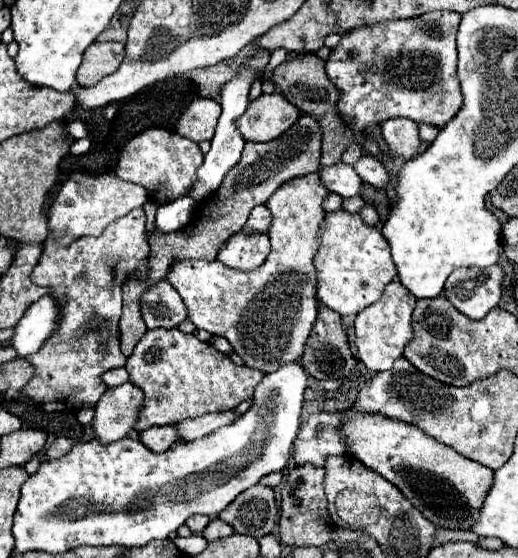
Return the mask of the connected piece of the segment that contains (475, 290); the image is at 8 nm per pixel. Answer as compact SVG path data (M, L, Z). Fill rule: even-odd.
M492 265L486 269L456 269L446 285L444 295L450 303L470 319L482 319L502 299L502 269Z

